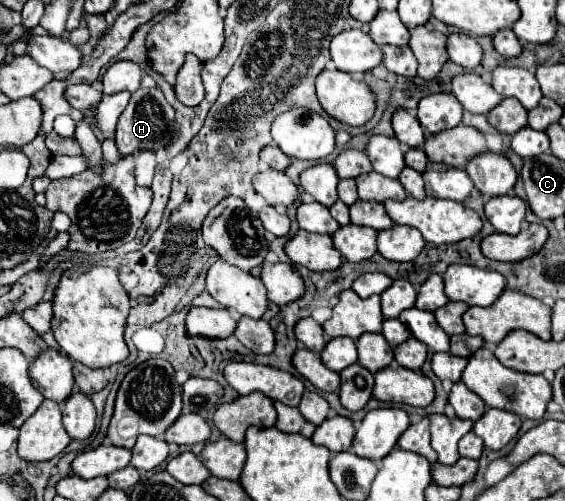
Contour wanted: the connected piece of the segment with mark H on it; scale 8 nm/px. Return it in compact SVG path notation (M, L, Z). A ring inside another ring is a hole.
M144 89L132 93L126 109L120 115L118 129L116 129L116 147L122 157L134 155L138 151L158 151L162 147L168 147L174 137L174 123L176 123L176 111L166 101L164 93L156 89Z

